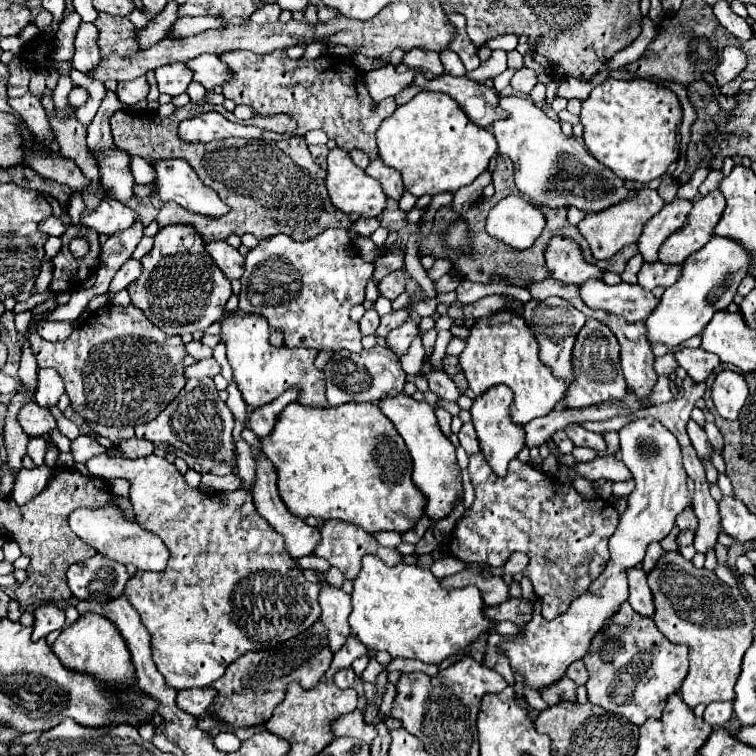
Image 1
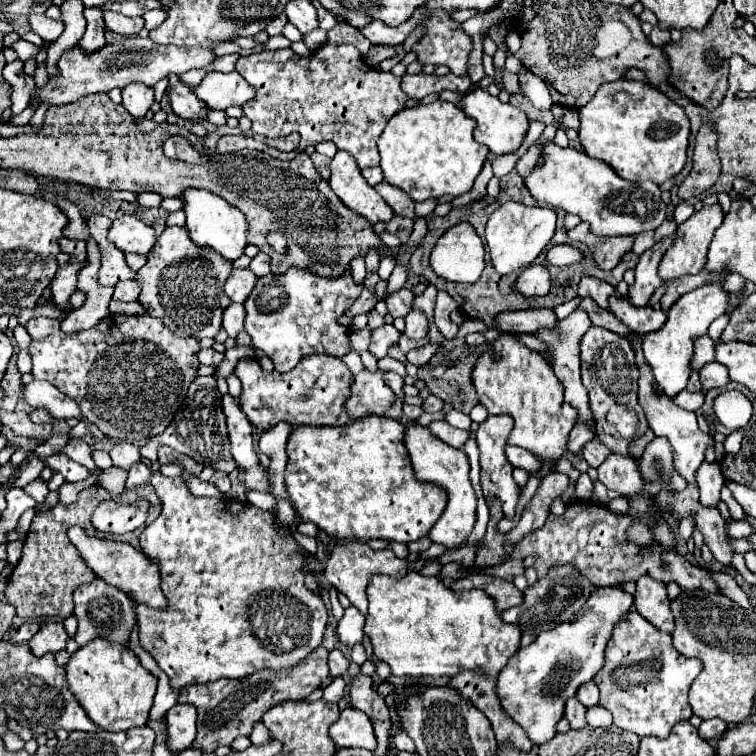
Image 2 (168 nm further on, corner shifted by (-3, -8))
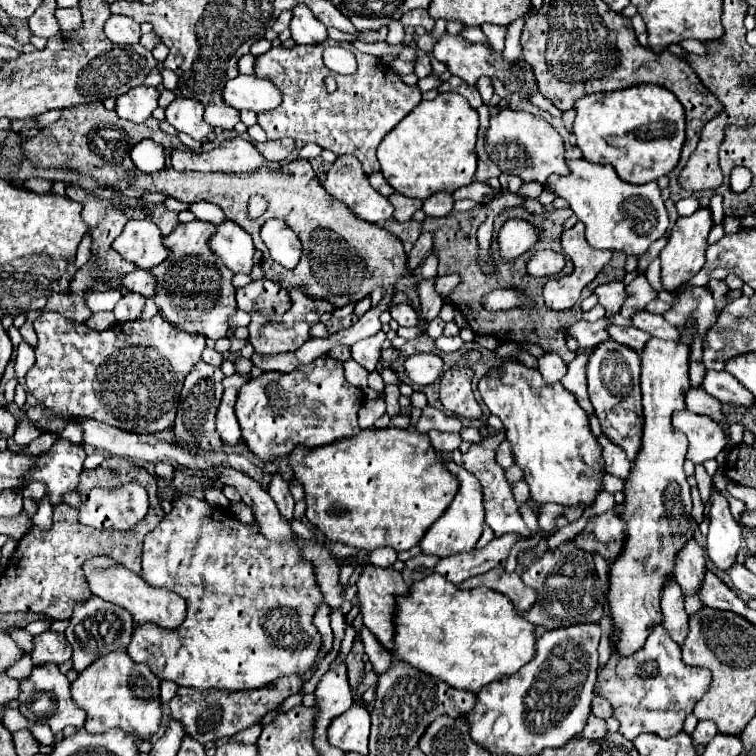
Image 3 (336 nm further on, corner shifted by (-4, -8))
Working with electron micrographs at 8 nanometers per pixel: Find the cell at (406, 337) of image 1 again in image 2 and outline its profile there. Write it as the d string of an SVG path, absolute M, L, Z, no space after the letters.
M411 310L405 316L405 332L407 338L411 340L423 340L427 336L427 318L423 312L419 310Z

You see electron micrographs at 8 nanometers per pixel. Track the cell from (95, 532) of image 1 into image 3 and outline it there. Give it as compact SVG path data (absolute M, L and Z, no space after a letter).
M96 556L96 558L86 560L84 576L86 576L88 586L90 586L94 596L100 596L102 600L112 602L112 604L116 604L116 606L120 606L132 614L134 628L142 626L146 622L152 622L152 624L158 624L160 628L176 630L184 622L186 604L180 596L176 596L174 592L170 592L166 588L154 588L154 586L146 584L142 576L126 570L124 566L116 564L114 560L110 560L106 556Z

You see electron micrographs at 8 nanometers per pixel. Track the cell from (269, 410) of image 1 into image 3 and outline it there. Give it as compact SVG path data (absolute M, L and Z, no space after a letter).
M280 474L272 476L268 492L270 492L272 500L278 504L278 512L282 512L282 516L286 516L286 520L294 520L294 498L290 494L288 482Z

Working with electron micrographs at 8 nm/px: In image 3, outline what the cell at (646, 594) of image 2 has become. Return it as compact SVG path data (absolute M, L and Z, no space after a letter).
M674 580L666 584L662 592L662 612L664 612L662 626L668 630L670 638L676 640L676 644L682 644L688 634L688 614L684 610L684 594Z

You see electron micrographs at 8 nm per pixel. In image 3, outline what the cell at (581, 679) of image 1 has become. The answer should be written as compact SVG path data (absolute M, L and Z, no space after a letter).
M594 696L594 700L592 700L592 714L602 718L602 720L608 720L612 716L612 706L602 696Z

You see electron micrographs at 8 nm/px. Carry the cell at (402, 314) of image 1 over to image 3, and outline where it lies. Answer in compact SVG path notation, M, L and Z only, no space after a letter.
M380 330L378 334L352 344L350 346L352 360L356 360L364 370L372 372L376 368L378 360L380 360L380 346L382 346L384 340L386 340L386 334Z

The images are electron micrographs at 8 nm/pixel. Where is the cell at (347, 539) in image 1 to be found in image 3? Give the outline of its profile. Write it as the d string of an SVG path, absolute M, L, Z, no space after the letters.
M372 564L366 566L358 580L358 602L364 618L364 626L378 638L378 642L392 652L394 650L394 614L396 614L396 596L404 596L408 592L408 586L404 584L400 572L392 568L376 568Z

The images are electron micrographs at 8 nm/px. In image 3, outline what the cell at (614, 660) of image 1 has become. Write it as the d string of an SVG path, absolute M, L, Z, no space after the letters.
M658 626L652 628L642 650L634 652L626 660L618 660L614 654L608 664L598 672L596 690L604 696L612 708L614 718L620 722L620 734L628 740L648 732L660 738L670 738L682 732L684 718L692 714L694 704L710 688L710 670L694 668L682 662L680 646Z

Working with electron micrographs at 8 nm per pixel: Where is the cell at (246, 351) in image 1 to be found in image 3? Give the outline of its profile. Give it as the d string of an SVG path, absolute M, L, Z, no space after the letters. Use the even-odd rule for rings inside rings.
M322 356L290 374L264 372L260 378L250 378L238 392L236 418L250 452L262 462L272 462L298 446L316 448L356 436L360 432L358 410L364 400L364 392L346 382L342 362ZM274 380L278 384L272 384Z

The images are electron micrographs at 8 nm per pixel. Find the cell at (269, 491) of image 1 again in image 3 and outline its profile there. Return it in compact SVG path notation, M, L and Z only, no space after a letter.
M226 388L222 402L218 406L218 412L216 412L216 430L220 432L220 438L224 442L228 442L230 446L240 442L240 428L238 428L238 420L234 416L236 396L238 396L236 388Z

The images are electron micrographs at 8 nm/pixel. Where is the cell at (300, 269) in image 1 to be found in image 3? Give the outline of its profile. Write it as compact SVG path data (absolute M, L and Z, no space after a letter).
M298 288L292 290L290 296L292 296L294 304L282 316L270 316L270 320L266 320L266 316L262 316L258 312L252 312L252 322L248 326L248 330L250 330L250 338L248 340L254 346L254 352L274 356L274 354L298 350L310 338L310 334L308 334L310 326L316 324L324 312L332 312L334 310L334 306L330 302L326 302L326 300L312 300Z

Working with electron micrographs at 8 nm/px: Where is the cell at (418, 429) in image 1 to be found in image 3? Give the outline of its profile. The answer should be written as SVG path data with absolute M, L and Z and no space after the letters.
M444 458L446 468L458 478L460 482L460 490L454 498L454 502L448 506L448 510L428 528L428 532L424 534L422 542L418 544L422 554L432 554L438 558L446 558L452 554L460 554L460 552L468 552L476 546L480 534L482 534L482 526L484 526L484 512L482 512L482 492L478 488L478 480L474 480L474 476L464 470L462 466L454 464L452 460Z

